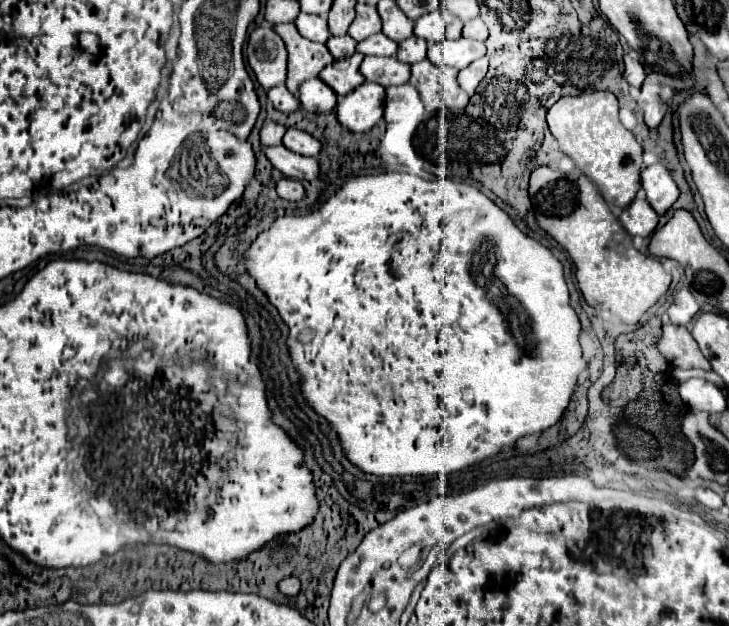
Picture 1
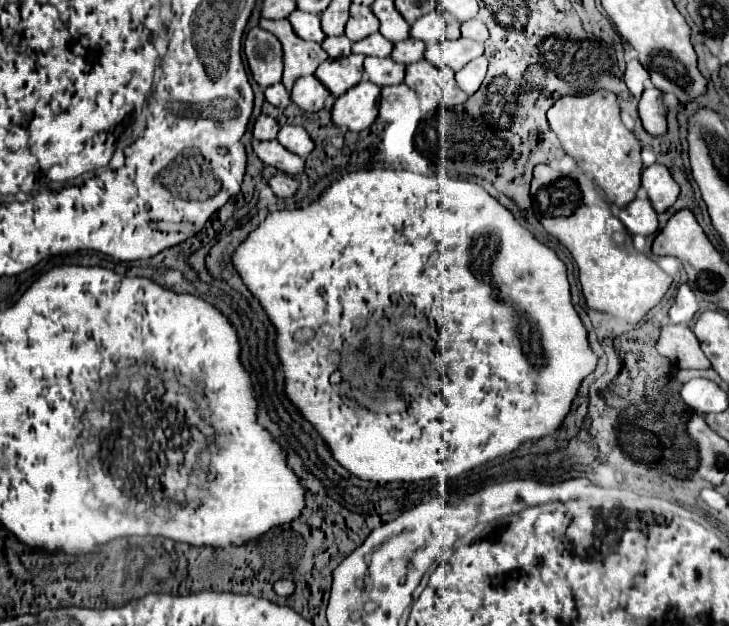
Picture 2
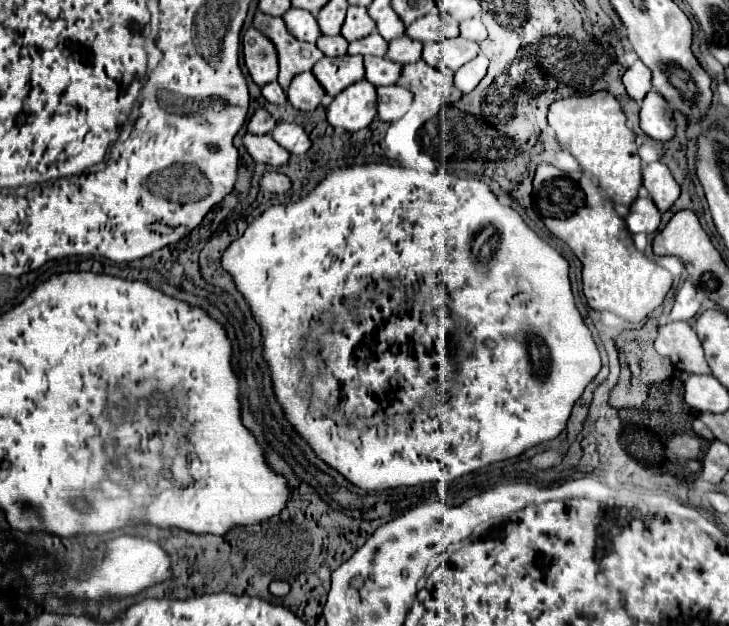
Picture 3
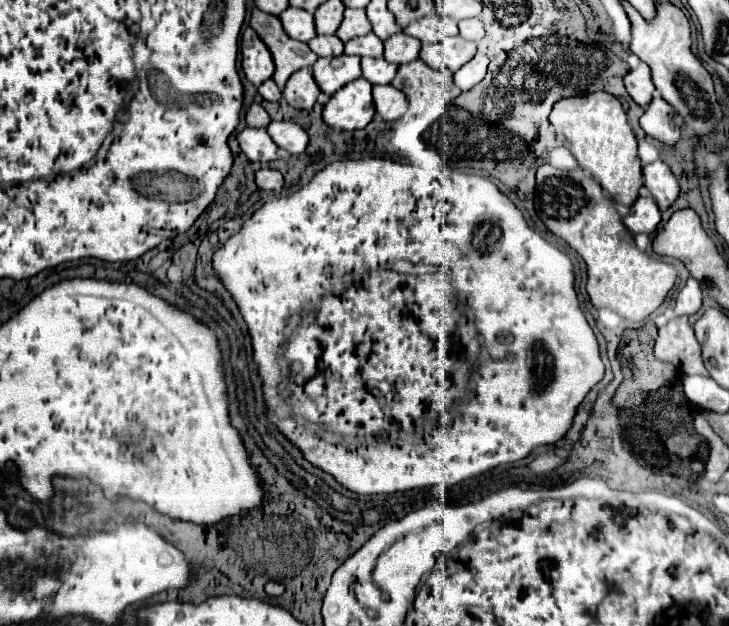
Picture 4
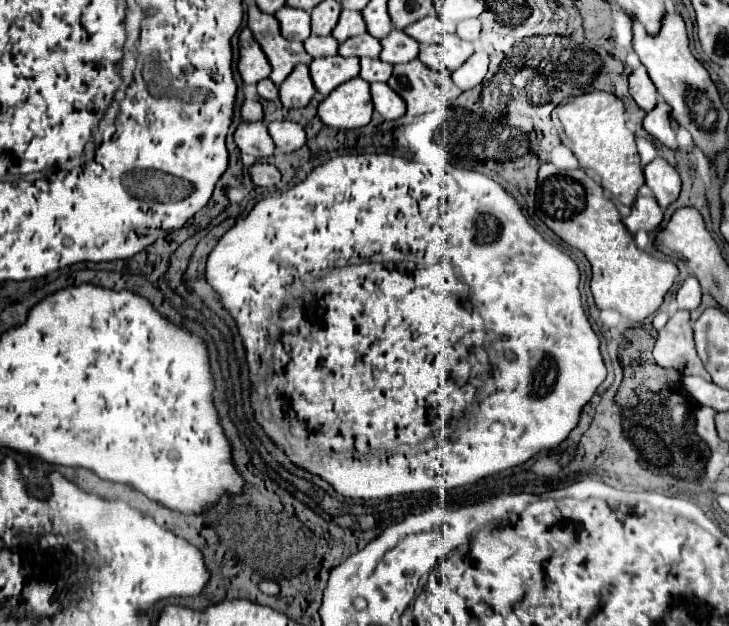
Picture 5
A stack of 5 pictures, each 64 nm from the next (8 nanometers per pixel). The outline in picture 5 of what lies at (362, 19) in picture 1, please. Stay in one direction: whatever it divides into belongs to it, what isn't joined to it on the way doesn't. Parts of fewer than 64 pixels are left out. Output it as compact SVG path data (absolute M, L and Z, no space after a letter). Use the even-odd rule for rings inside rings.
M342 10L340 12L340 20L336 24L336 28L332 30L332 36L338 40L338 42L344 42L352 36L358 36L358 34L364 34L366 28L364 28L364 20L360 16L360 12L352 12L352 10Z

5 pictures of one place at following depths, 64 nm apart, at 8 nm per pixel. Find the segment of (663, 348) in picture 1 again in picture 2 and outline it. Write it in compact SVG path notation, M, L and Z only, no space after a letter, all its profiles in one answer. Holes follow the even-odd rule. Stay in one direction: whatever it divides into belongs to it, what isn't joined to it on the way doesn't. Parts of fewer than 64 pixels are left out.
M666 324L662 326L656 350L670 358L676 368L710 368L708 358L700 350L700 344L694 332L684 324Z

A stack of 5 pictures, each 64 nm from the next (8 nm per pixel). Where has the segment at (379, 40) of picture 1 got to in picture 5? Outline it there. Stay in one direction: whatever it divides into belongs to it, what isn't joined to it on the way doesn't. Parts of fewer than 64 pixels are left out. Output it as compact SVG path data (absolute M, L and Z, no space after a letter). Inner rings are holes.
M370 34L352 36L338 46L338 54L340 56L358 56L358 58L362 58L362 56L376 58L380 54L380 42Z

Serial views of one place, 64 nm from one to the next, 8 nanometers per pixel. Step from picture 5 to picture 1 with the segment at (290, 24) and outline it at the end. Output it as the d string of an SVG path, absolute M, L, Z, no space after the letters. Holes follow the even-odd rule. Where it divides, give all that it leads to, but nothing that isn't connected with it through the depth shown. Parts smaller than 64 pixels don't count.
M300 12L294 20L294 26L298 28L298 32L308 38L308 40L314 40L314 42L326 42L330 38L330 32L328 32L328 26L326 26L326 20L322 16L316 16L316 14L304 14Z

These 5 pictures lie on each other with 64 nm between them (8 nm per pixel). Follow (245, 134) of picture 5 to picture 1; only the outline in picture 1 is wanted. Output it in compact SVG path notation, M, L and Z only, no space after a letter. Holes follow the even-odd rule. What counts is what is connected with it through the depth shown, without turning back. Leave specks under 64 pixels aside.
M266 146L266 148L262 148L262 152L270 160L270 164L288 178L314 180L318 176L316 158L306 158L306 156L288 152L288 148L284 148L284 146Z

